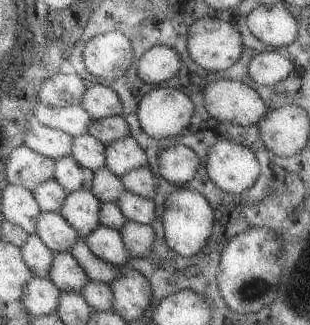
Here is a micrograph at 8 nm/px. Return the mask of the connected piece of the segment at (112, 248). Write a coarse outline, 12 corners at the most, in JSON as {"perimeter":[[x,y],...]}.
{"perimeter":[[99,225],[83,241],[113,267],[131,259],[123,237]]}

